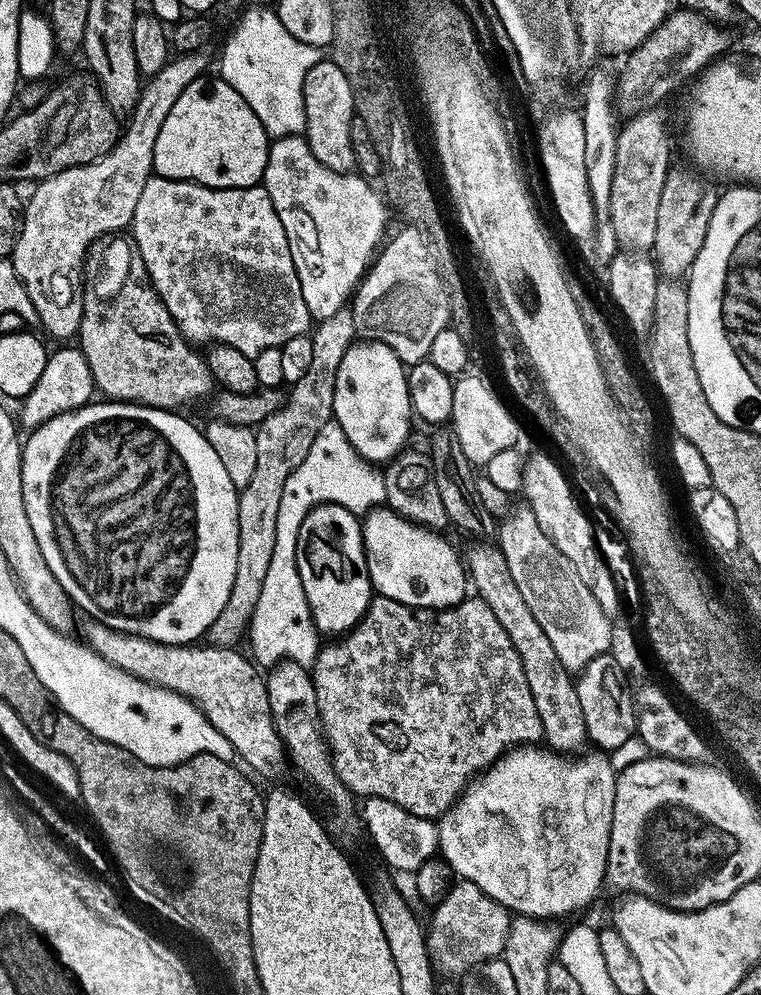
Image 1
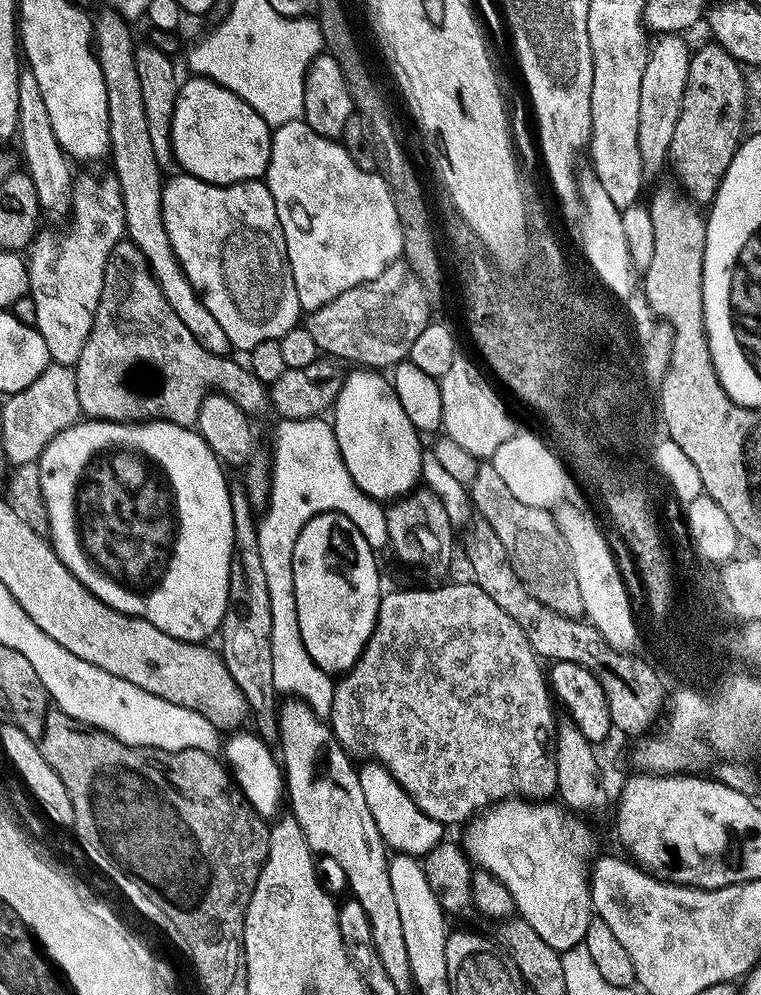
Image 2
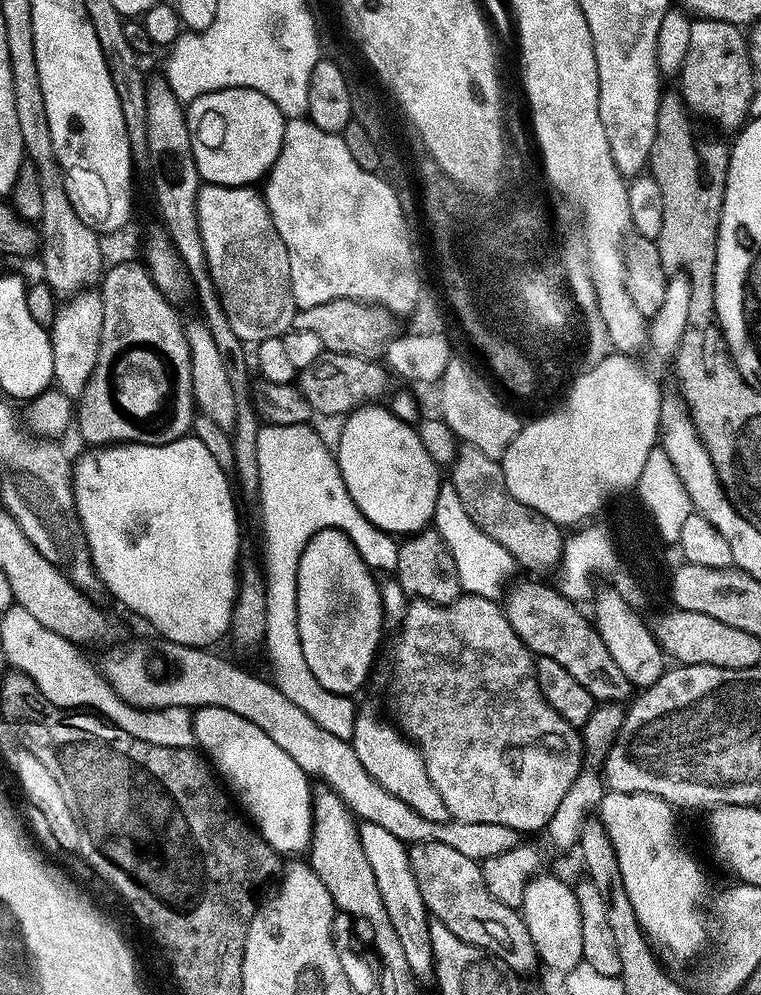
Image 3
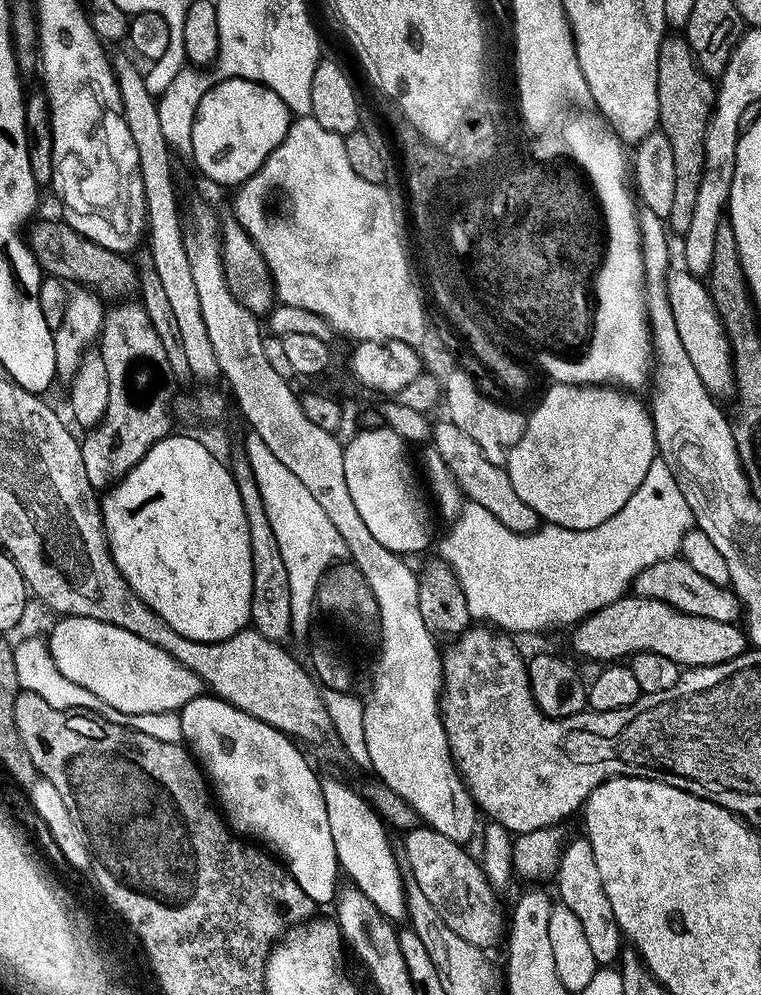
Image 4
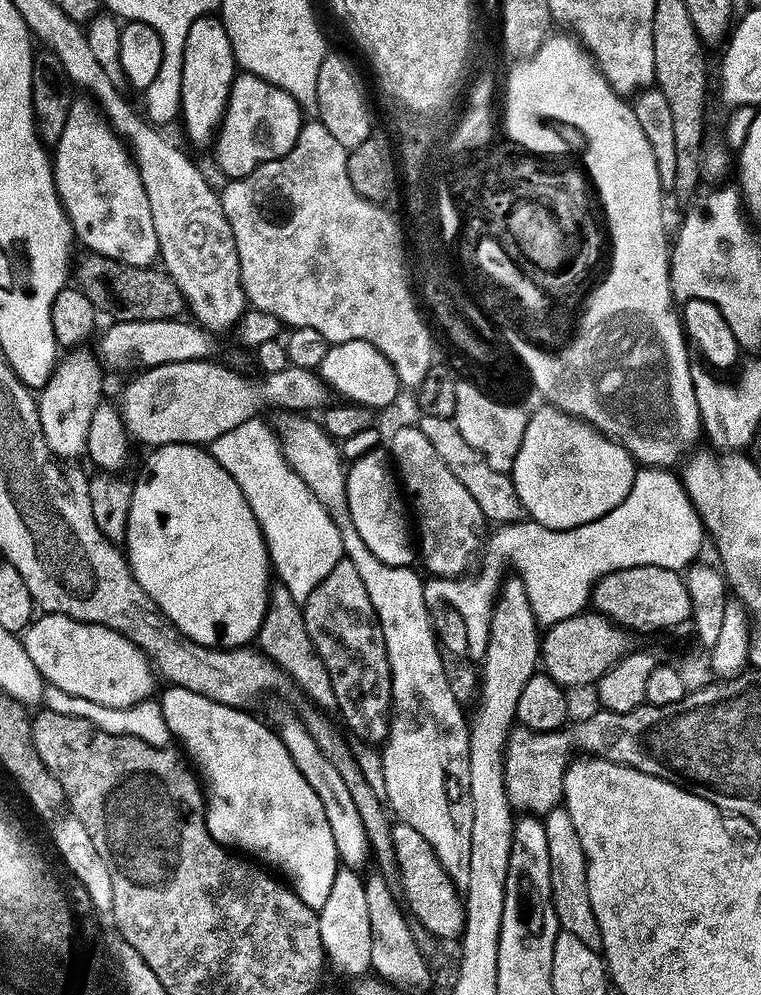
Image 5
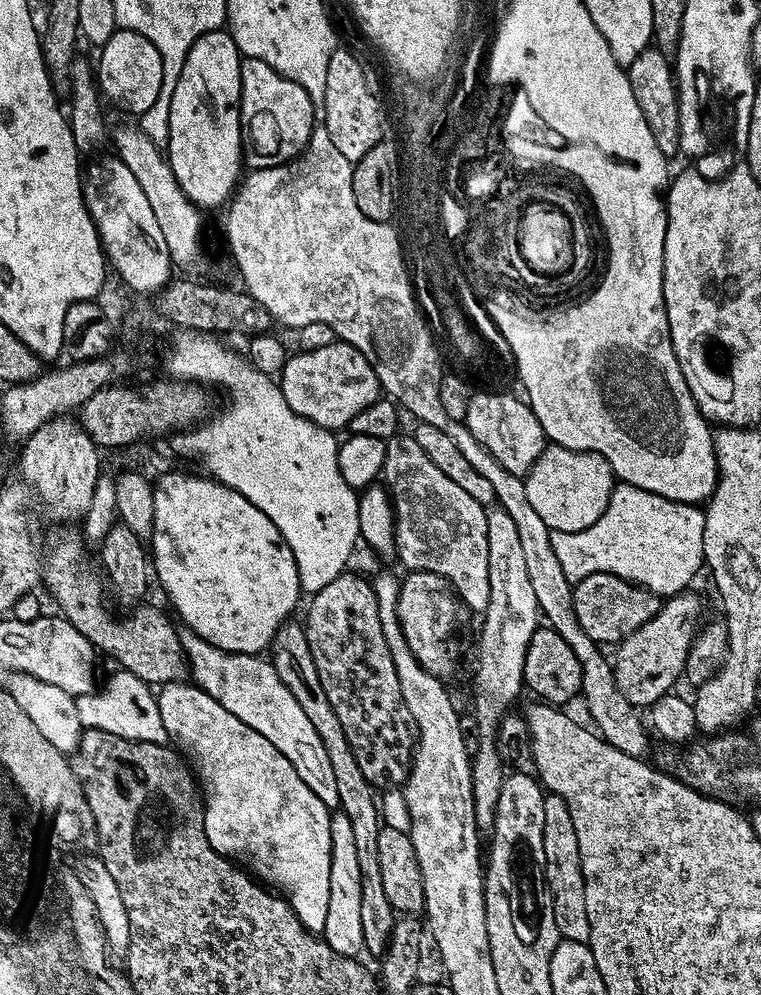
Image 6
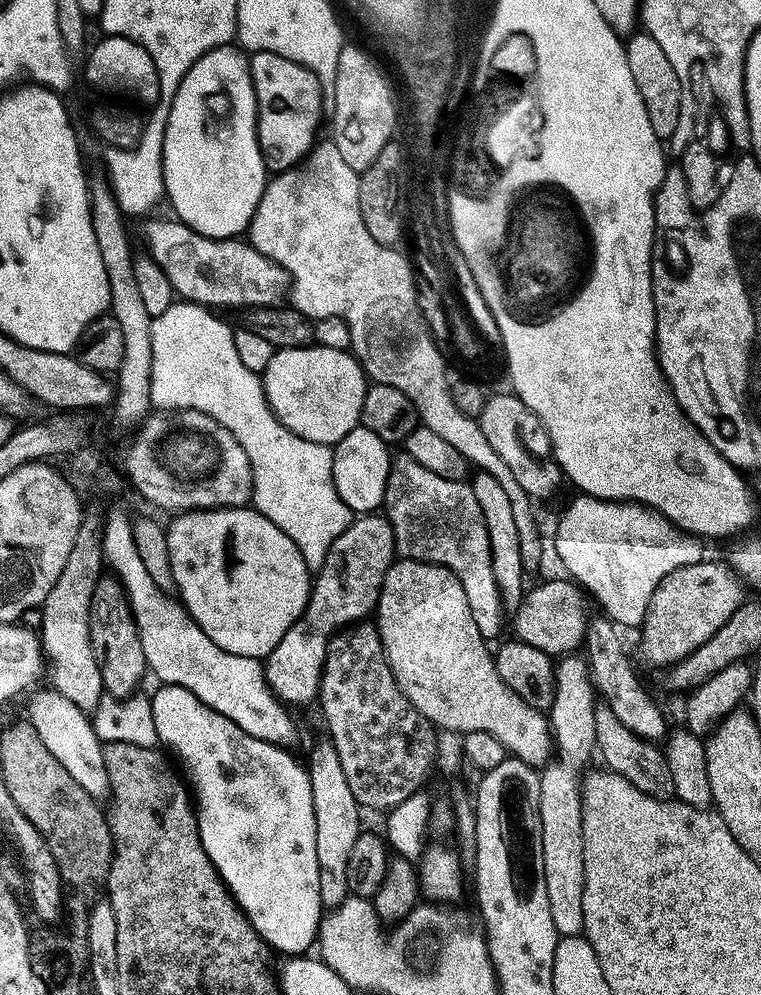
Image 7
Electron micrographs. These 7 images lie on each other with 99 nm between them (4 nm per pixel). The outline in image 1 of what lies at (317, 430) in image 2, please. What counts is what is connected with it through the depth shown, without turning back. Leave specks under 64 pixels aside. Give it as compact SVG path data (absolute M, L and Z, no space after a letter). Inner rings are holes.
M329 422L318 430L310 452L306 458L286 478L286 486L282 490L282 506L278 506L278 530L274 534L274 552L270 554L270 566L266 569L266 578L262 582L262 594L258 594L258 606L254 610L251 621L246 629L252 638L252 652L250 656L261 669L273 668L283 660L293 660L306 669L311 669L316 661L316 655L322 647L321 637L318 635L312 621L311 610L303 592L302 582L297 568L297 542L299 527L312 508L320 504L337 504L357 514L367 513L373 508L381 507L386 501L386 486L383 471L372 467L368 461L356 453L354 446L350 446L350 438L335 422Z

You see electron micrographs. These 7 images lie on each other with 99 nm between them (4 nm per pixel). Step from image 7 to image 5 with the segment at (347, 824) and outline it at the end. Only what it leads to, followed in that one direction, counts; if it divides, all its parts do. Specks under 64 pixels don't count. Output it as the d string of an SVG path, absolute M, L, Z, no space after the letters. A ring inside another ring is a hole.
M347 866L337 869L325 905L318 910L319 934L329 969L351 978L363 977L370 969L370 914L367 913L363 877Z

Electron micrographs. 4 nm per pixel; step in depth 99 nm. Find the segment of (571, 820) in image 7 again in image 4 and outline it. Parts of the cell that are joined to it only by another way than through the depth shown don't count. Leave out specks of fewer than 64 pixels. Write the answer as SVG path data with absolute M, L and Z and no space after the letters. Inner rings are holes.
M587 838L579 839L572 841L569 839L563 845L554 882L557 890L560 891L561 902L568 907L565 909L571 916L578 918L578 922L582 922L582 934L586 934L586 943L590 946L597 965L612 966L622 956L620 927L616 924L614 912L610 910L606 892L602 890L602 878L598 875L598 862L594 862L594 850L590 850L590 842Z

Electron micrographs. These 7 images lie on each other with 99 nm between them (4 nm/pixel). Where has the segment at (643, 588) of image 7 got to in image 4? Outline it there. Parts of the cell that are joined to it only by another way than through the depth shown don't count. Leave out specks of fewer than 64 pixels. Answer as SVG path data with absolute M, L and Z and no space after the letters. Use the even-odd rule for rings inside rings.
M657 458L650 462L642 486L634 490L626 506L596 528L574 532L571 528L545 523L535 532L521 534L502 526L478 502L468 500L461 503L460 512L451 521L452 529L441 542L439 555L458 578L462 594L466 594L466 606L477 621L487 622L508 634L540 632L559 624L575 625L602 606L620 599L642 569L654 566L659 560L673 559L679 553L682 538L693 524L692 511L686 506L686 498L682 498L682 490L678 490L678 482L674 482L674 474L670 474L670 466Z

